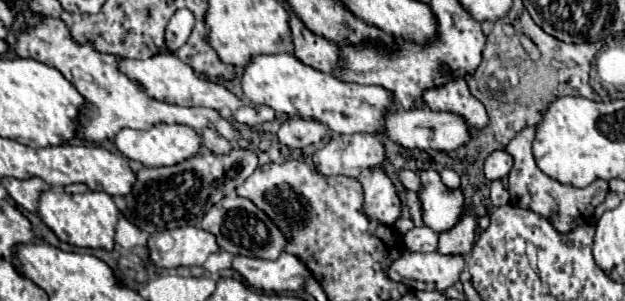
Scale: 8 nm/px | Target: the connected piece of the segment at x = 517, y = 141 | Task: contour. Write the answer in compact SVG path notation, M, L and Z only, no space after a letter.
M526 126L506 146L506 152L514 158L514 166L512 166L510 174L508 174L508 186L506 186L506 190L508 190L510 202L514 206L538 212L540 216L544 216L546 220L550 220L550 224L560 234L568 234L568 232L576 230L578 226L584 226L584 224L588 224L592 220L596 206L600 202L604 202L604 198L608 194L608 182L606 180L596 180L596 182L592 182L586 188L576 188L576 186L570 186L570 184L560 184L558 180L554 180L548 174L544 174L536 166L536 160L532 156L534 132L536 132L536 126Z

